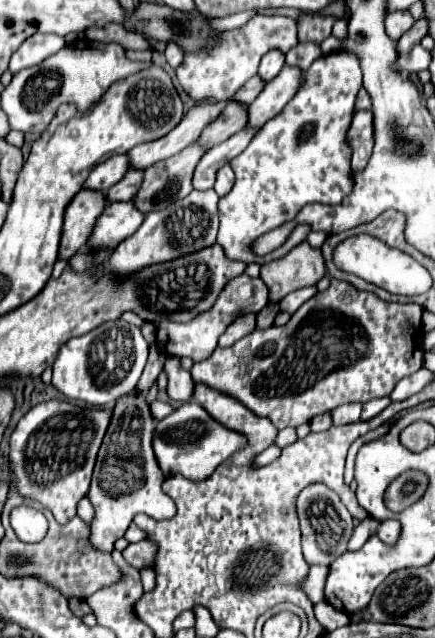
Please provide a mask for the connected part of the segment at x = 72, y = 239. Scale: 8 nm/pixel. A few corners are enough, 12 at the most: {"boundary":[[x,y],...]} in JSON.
{"boundary":[[81,189],[63,215],[59,259],[85,247],[107,201]]}

